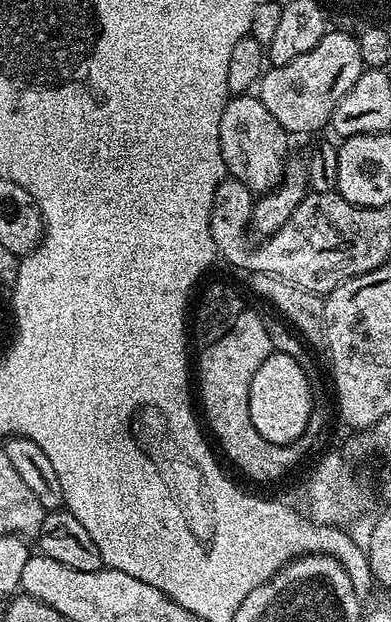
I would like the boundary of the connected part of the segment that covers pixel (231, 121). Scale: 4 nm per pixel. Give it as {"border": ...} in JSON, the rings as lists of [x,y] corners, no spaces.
{"border":[[[238,93],[226,100],[220,117],[220,149],[227,172],[255,193],[273,191],[282,180],[286,169],[288,132],[264,109],[261,99],[254,93]]]}

